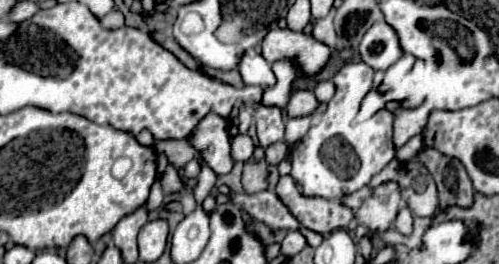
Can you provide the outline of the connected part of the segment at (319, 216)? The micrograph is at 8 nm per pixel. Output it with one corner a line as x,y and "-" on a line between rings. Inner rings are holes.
282,176
276,184
276,194
282,204
292,212
300,226
318,232
330,234
342,230
354,218
354,212
342,204
342,200
326,200
320,196
304,196
294,184
292,176

